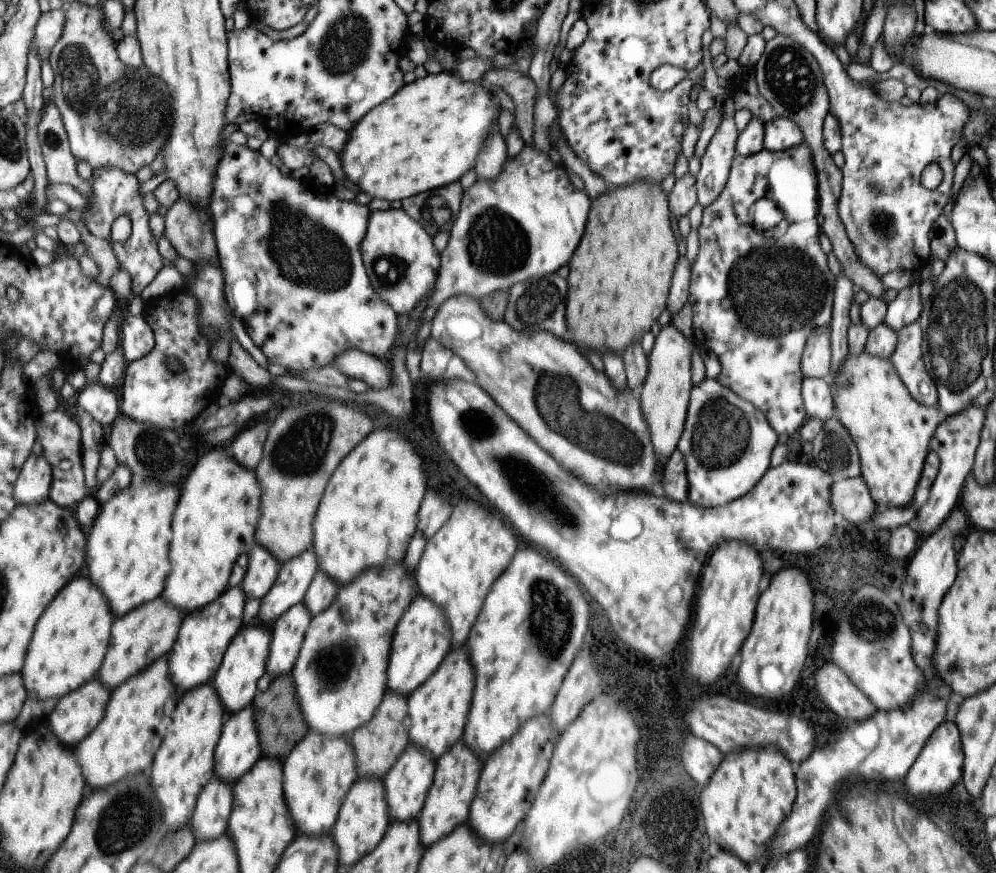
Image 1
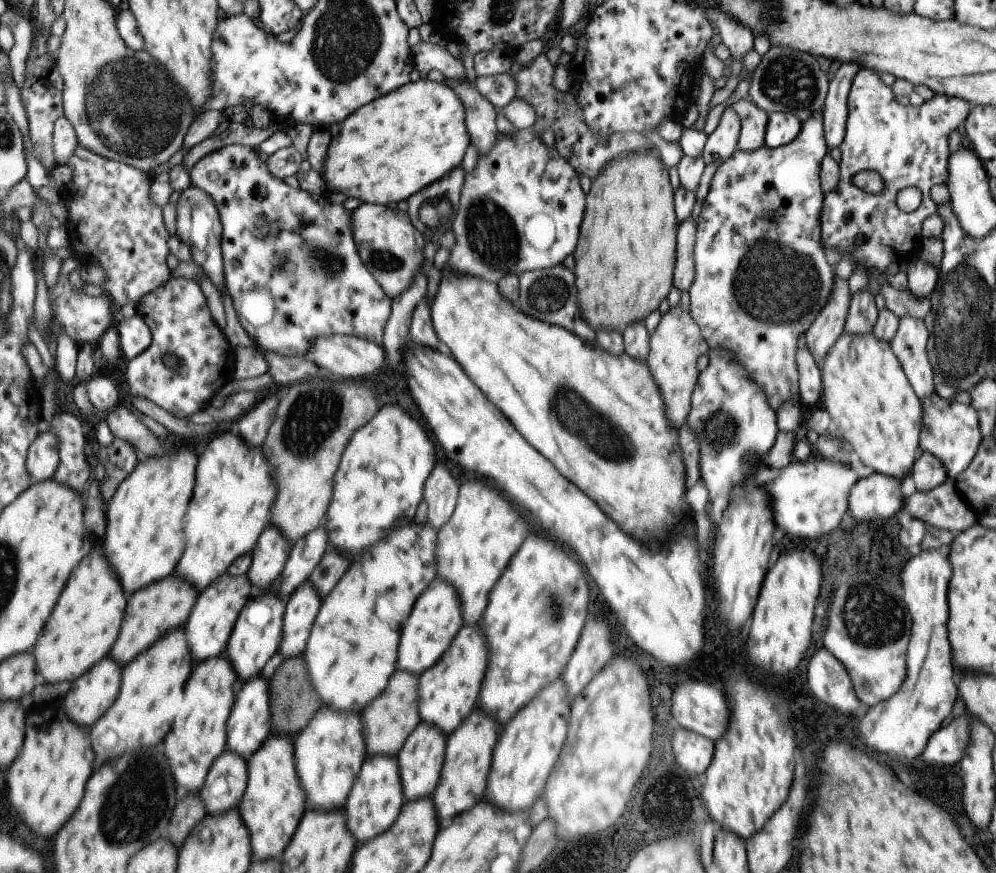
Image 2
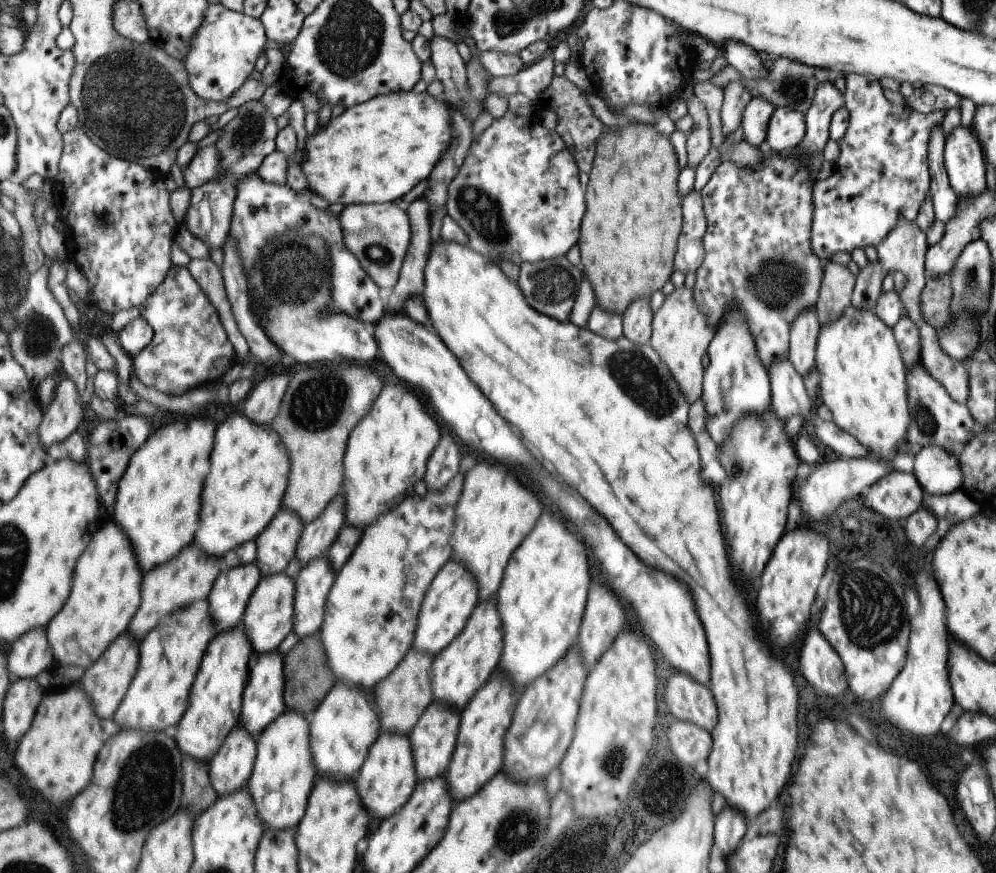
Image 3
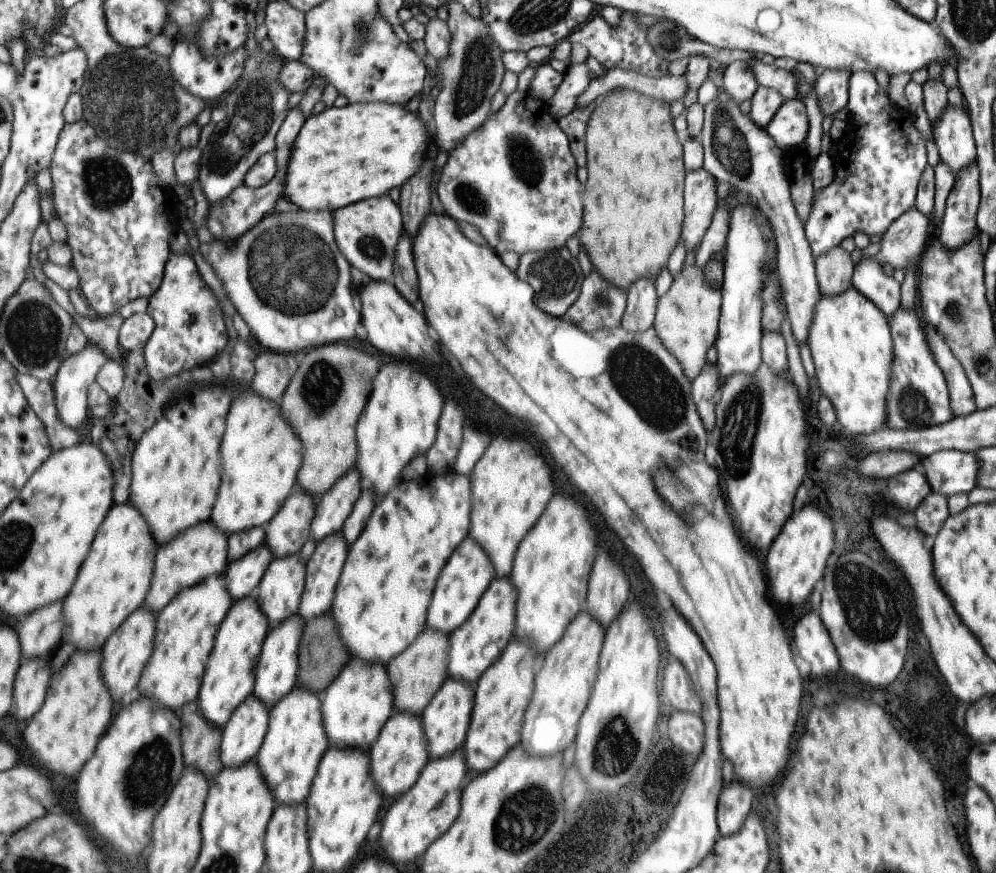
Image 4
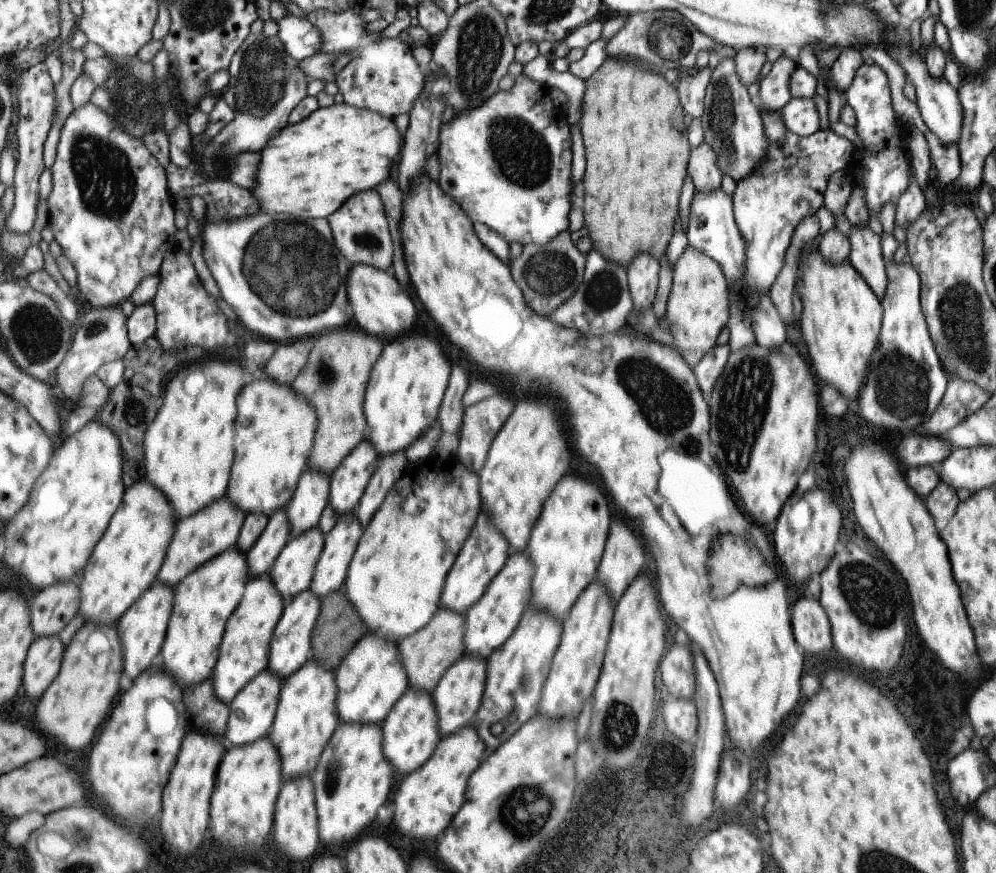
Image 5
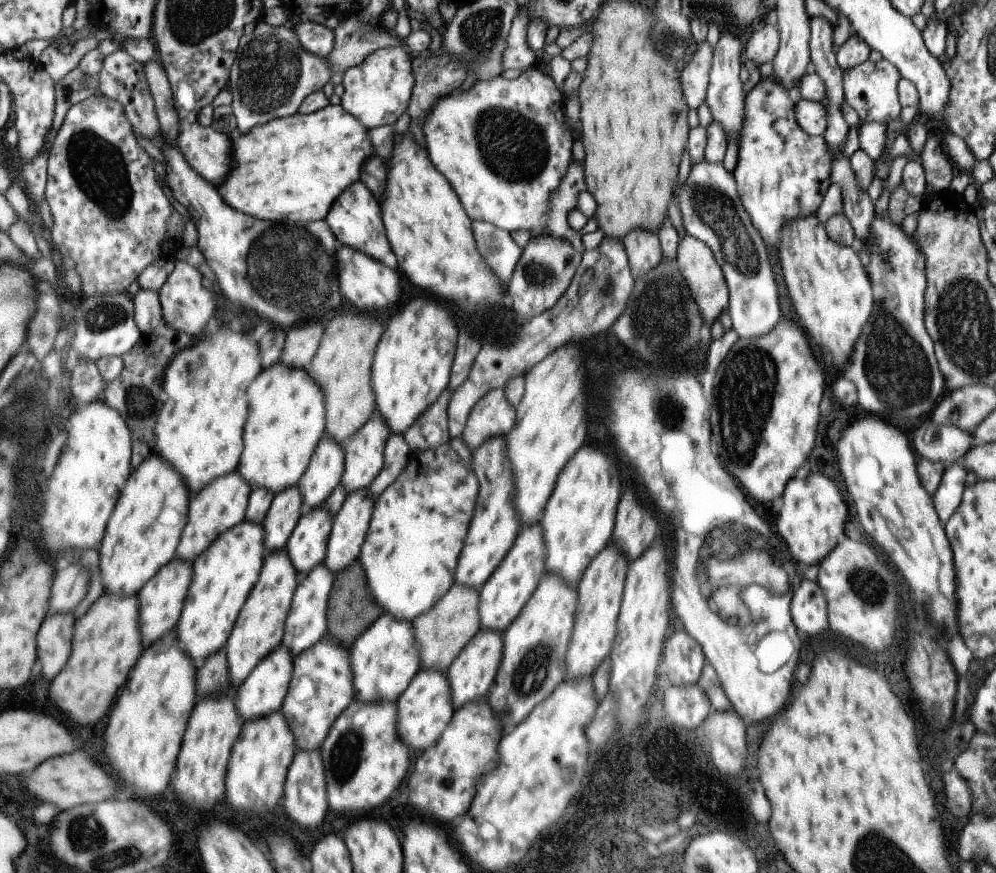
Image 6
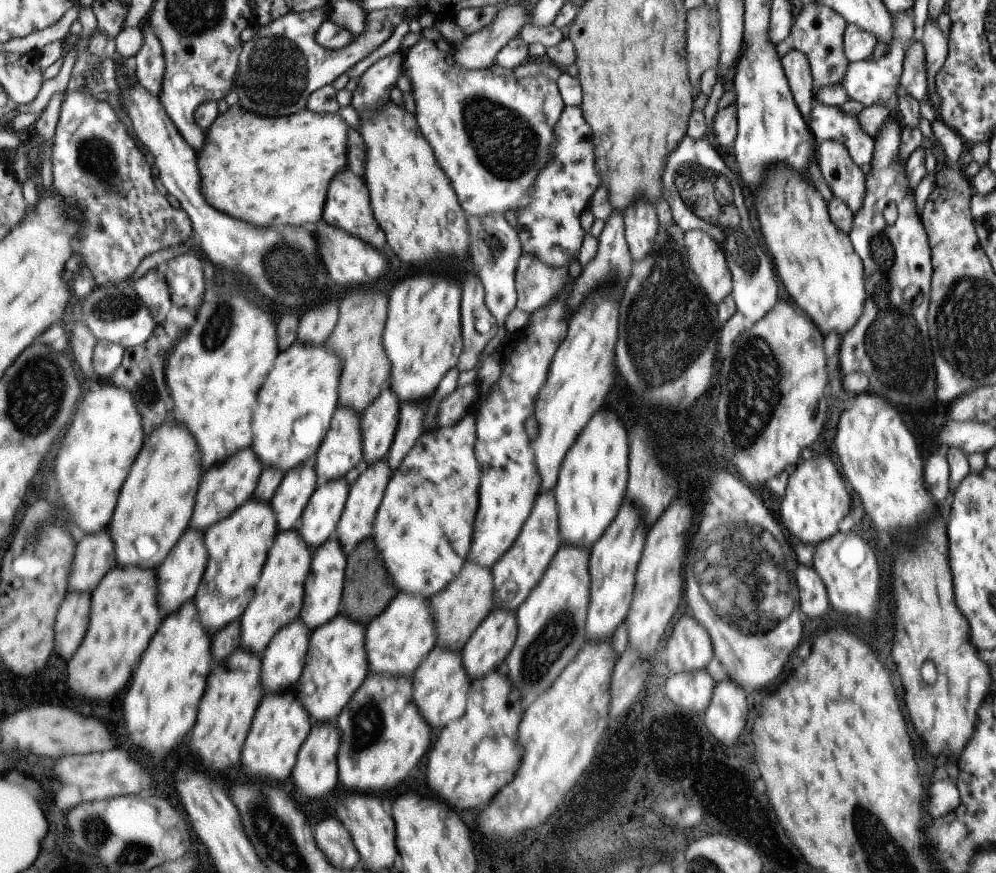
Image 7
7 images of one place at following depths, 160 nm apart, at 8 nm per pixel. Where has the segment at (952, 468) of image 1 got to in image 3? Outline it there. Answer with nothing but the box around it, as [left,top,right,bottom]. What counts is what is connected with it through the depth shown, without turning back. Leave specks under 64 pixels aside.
[905,362,977,456]

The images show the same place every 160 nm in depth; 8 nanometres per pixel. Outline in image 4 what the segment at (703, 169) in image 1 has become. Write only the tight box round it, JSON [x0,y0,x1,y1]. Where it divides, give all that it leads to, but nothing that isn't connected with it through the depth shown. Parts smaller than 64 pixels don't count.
[721,60,757,106]

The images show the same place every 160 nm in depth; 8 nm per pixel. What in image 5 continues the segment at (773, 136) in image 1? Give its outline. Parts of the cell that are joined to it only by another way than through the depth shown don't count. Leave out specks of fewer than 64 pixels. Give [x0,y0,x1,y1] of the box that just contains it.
[779,98,819,137]

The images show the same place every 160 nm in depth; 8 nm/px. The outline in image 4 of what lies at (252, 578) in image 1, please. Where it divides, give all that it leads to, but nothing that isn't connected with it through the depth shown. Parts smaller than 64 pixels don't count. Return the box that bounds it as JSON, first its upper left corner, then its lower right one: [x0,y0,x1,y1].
[265,487,319,558]

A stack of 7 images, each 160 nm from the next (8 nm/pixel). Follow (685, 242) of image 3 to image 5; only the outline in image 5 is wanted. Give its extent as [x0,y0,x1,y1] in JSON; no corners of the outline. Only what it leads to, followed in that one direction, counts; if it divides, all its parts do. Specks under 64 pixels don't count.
[686,141,722,192]

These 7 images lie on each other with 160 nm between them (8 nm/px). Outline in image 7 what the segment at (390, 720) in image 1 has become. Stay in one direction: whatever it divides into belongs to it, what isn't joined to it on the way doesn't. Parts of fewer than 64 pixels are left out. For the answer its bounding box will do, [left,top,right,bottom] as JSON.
[430,560,495,651]

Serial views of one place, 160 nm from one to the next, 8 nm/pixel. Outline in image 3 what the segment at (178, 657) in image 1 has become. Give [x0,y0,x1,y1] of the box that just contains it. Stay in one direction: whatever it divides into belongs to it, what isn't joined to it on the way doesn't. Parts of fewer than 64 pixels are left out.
[209,562,262,634]

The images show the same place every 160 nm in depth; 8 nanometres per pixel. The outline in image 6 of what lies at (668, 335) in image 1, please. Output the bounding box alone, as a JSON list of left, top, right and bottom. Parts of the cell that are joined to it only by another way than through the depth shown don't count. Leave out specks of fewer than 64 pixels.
[675,233,728,326]

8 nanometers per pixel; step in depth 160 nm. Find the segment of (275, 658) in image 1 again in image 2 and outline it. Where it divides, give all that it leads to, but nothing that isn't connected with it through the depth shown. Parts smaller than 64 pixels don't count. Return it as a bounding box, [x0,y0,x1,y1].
[279,580,322,658]

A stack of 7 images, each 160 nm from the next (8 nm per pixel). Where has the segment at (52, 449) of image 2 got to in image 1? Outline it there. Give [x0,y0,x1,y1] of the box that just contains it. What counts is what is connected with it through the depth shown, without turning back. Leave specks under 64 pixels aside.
[15,453,53,505]

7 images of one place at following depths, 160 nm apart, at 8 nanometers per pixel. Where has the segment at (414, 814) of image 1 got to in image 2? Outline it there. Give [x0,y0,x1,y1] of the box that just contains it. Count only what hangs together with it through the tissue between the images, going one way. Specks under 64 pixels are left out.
[398,721,448,801]

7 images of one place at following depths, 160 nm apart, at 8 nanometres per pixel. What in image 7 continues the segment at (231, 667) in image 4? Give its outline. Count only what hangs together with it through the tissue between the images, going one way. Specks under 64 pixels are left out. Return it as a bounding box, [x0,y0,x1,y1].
[241,529,313,656]

